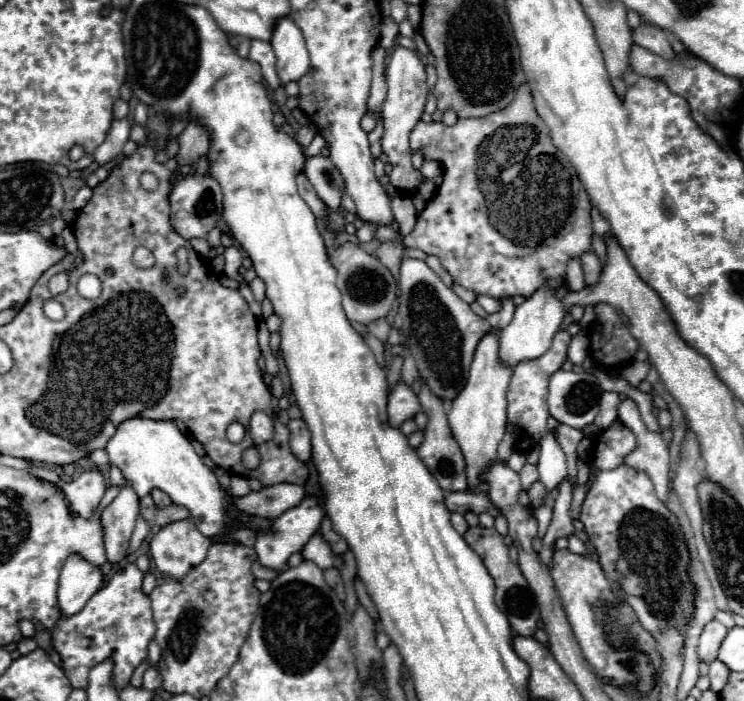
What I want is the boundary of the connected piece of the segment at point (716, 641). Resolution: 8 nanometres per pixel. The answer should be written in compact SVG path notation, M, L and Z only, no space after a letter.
M709 621L699 637L699 657L705 661L705 663L711 663L717 659L717 651L723 643L723 637L727 635L727 627L721 625L719 621Z

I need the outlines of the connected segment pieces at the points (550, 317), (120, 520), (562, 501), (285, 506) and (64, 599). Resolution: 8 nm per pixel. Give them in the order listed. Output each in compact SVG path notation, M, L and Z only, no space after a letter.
M543 283L531 297L527 297L521 305L517 305L513 321L505 329L499 331L499 335L501 335L499 357L503 363L515 367L519 361L535 359L551 347L551 339L561 329L561 323L567 313L563 301L559 297L555 297L555 293L557 293L555 287L551 287L549 283Z
M129 485L121 487L119 495L111 501L111 505L103 509L101 527L107 561L111 565L117 565L125 559L137 515L139 515L139 497Z
M565 477L559 485L557 485L557 499L553 505L553 519L551 525L543 537L543 549L539 551L543 557L549 557L553 553L553 543L559 537L571 537L575 535L575 527L573 527L573 517L571 517L571 501L573 501L573 493L575 493L575 483L571 483L569 477Z
M279 483L271 487L263 487L257 493L249 493L245 497L237 497L235 505L237 509L259 515L259 517L269 517L277 519L285 511L297 507L305 497L305 487L301 485L291 485L291 483Z
M75 555L69 557L61 577L59 577L59 589L57 589L57 601L59 611L63 617L71 617L79 613L85 603L99 591L101 587L101 569L83 561L83 557Z

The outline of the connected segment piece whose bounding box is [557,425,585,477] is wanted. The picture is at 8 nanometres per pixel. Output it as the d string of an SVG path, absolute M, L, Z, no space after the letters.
M557 425L559 429L559 437L557 437L557 443L561 445L563 453L567 455L567 469L569 469L569 477L577 477L577 445L579 441L585 437L583 431L579 429L573 429L569 425Z

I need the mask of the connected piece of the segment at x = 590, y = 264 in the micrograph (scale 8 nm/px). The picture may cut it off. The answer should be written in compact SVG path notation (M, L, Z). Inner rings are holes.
M593 251L583 253L581 265L583 265L583 271L585 271L585 283L595 285L597 279L599 279L599 273L601 273L601 261L599 261L597 253L593 253Z

